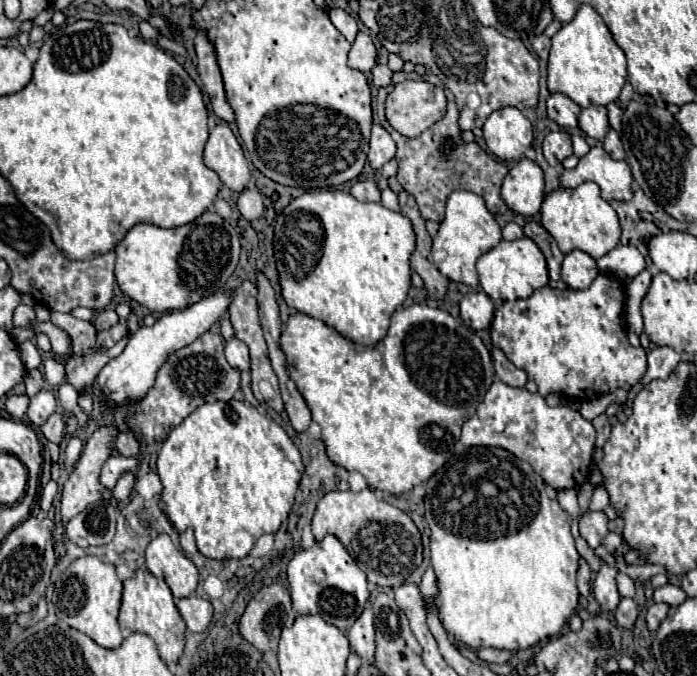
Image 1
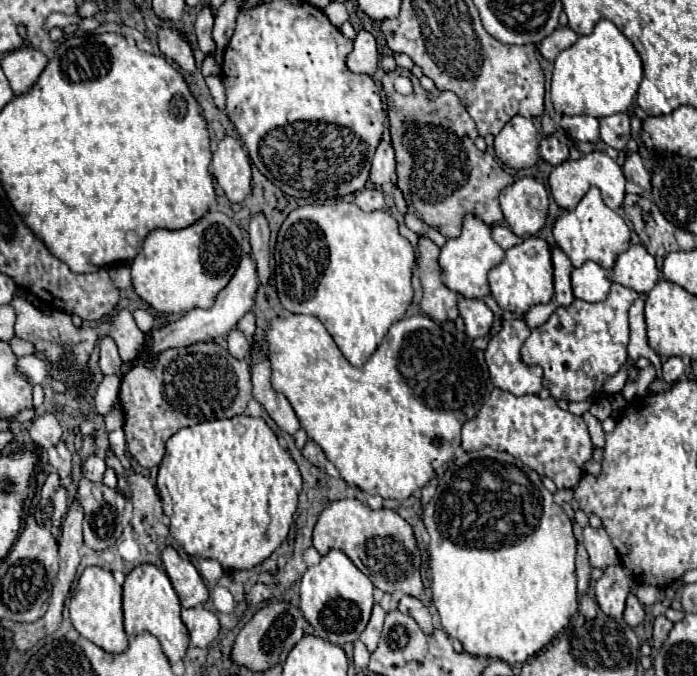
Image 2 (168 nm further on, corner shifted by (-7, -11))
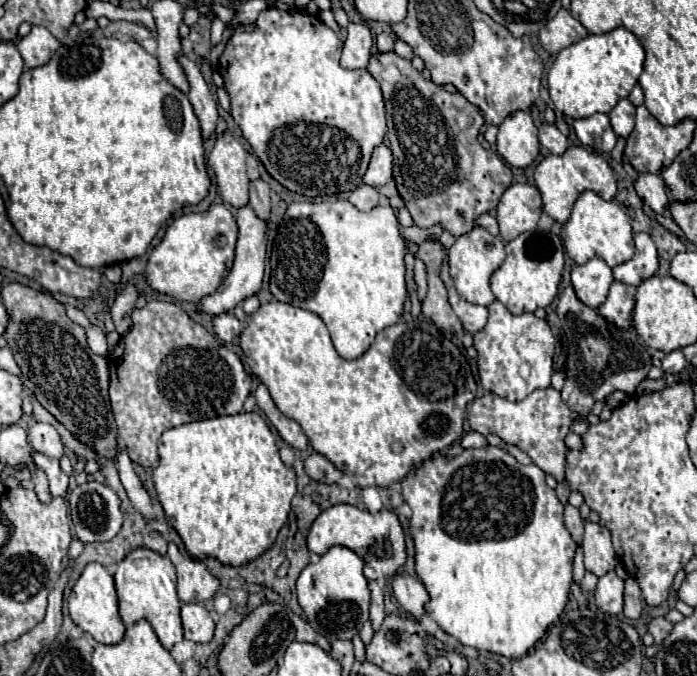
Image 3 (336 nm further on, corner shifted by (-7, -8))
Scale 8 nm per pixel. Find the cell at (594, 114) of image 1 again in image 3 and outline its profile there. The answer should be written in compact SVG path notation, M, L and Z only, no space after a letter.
M628 98L620 100L616 104L616 108L610 112L610 122L618 136L622 136L622 138L630 136L630 132L634 128L634 112L636 112L636 106Z

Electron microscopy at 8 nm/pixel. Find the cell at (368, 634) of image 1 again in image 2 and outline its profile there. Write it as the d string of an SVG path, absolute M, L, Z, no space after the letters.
M376 603L374 605L374 609L372 609L372 617L370 617L370 623L366 625L366 629L364 629L364 633L360 635L360 641L366 645L366 649L370 651L370 653L374 653L376 651L376 647L378 647L378 641L380 641L380 633L382 633L382 625L384 625L384 611L382 611L382 607Z

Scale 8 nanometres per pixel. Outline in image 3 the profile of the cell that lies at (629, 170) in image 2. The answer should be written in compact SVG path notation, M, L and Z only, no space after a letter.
M640 174L634 182L638 196L644 200L646 206L650 206L654 212L664 214L670 206L670 198L666 192L664 182L660 182L658 174Z

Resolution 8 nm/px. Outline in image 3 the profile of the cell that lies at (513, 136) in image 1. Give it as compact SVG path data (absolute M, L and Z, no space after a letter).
M516 110L500 124L498 142L496 142L498 154L516 168L530 166L538 152L538 128L532 122L532 116L528 112Z

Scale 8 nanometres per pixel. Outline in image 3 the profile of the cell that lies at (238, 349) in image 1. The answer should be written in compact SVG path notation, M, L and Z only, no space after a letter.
M226 312L212 316L212 326L222 342L234 342L242 332L242 324L232 314L226 314Z

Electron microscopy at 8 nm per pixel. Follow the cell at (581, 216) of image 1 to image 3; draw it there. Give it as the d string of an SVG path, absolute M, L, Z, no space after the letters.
M582 192L572 208L570 220L562 226L562 242L566 254L576 264L586 264L592 258L602 258L610 268L630 260L634 256L634 240L632 240L632 226L628 214L616 204L602 200L594 192Z

